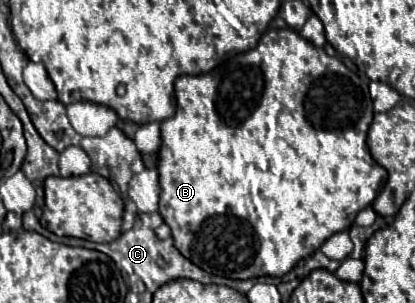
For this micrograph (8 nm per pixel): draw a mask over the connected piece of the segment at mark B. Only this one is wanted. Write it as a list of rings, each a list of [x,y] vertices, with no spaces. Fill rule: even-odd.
[[[270,27],[258,41],[258,45],[246,53],[240,53],[222,65],[204,75],[182,75],[176,79],[176,113],[174,117],[160,123],[160,153],[156,169],[160,173],[160,215],[166,225],[172,229],[174,247],[190,259],[194,265],[212,275],[224,275],[230,279],[250,279],[250,277],[282,277],[286,275],[300,259],[308,257],[320,245],[338,231],[346,231],[356,215],[372,205],[372,201],[382,191],[388,173],[378,165],[366,145],[366,131],[372,123],[374,109],[368,93],[368,83],[362,81],[354,71],[350,71],[340,59],[326,55],[324,49],[314,47],[310,41],[300,37],[294,29]]]

